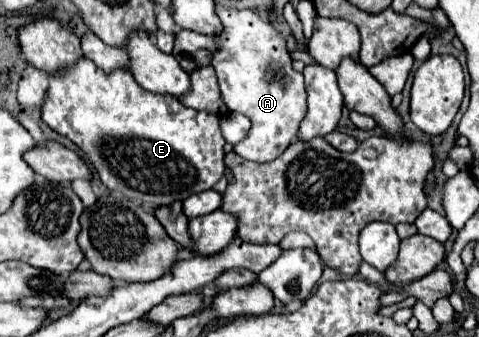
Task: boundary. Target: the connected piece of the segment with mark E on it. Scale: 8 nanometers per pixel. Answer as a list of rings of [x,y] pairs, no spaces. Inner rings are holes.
[[[81,57],[65,73],[49,75],[49,91],[41,117],[53,131],[73,141],[85,153],[85,157],[89,157],[89,163],[109,189],[121,191],[131,199],[171,205],[175,201],[185,201],[189,195],[211,189],[223,177],[225,139],[219,129],[219,117],[205,111],[187,109],[175,97],[147,93],[133,81],[131,73],[123,69],[105,73],[103,69],[95,67],[93,61]]]

